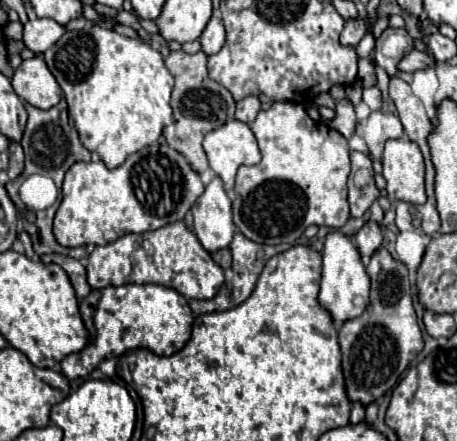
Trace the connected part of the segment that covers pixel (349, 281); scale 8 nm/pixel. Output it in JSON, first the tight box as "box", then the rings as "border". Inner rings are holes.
{"box":[320,231,370,325],"border":[[[332,231],[326,235],[324,251],[322,251],[324,267],[322,267],[322,283],[320,283],[320,303],[326,307],[334,321],[340,325],[352,317],[358,317],[366,305],[368,305],[368,293],[370,293],[370,277],[366,273],[366,267],[362,265],[360,253],[352,237]]]}

